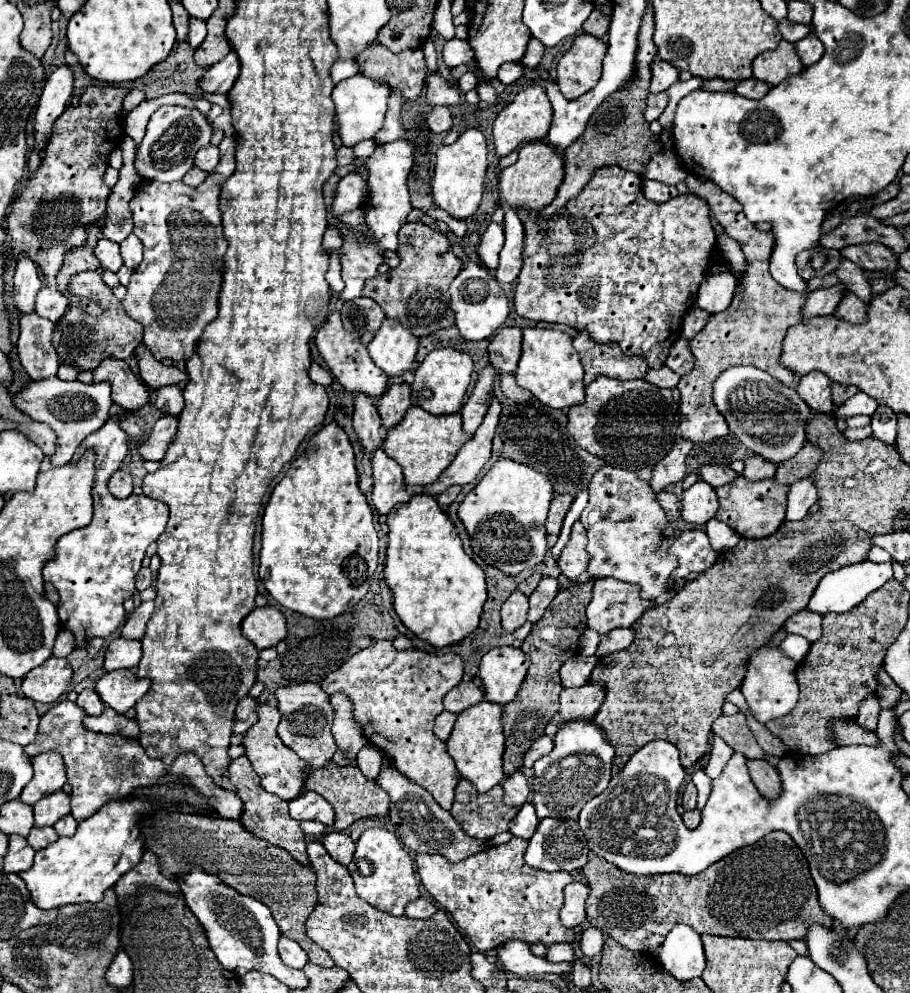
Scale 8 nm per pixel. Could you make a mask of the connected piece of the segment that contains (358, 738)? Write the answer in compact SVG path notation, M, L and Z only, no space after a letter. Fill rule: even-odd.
M334 693L330 695L330 703L334 707L334 725L332 735L336 739L336 745L340 751L348 755L348 763L356 761L356 753L368 743L364 737L360 725L354 719L354 707L346 693Z

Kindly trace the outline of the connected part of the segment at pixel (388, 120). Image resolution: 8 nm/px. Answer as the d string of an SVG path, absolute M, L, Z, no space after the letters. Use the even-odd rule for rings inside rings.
M392 95L388 101L385 120L382 128L376 133L376 143L390 143L395 139L404 137L404 129L402 129L402 101L400 97Z

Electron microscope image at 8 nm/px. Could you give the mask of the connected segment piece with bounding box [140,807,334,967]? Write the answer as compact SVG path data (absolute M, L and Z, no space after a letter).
M160 807L152 815L142 817L140 831L144 835L146 849L158 857L160 871L164 877L176 879L186 873L192 863L200 865L204 871L220 875L220 879L226 885L234 887L238 893L252 895L264 905L268 905L282 935L302 945L302 949L310 957L310 963L316 963L320 967L334 967L332 957L314 941L310 941L304 927L306 919L318 903L316 873L312 871L312 867L292 859L286 849L280 849L264 839L254 837L250 831L244 829L240 821L228 821L198 813L182 813L174 807Z

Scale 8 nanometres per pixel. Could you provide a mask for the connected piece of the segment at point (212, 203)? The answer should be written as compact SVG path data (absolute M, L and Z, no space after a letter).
M234 137L222 139L220 163L208 173L208 185L186 187L182 181L142 181L130 201L134 235L144 245L144 259L132 273L122 307L128 317L144 327L144 345L158 361L188 359L204 327L218 315L216 301L228 247L218 203L222 183L236 167L234 143Z

